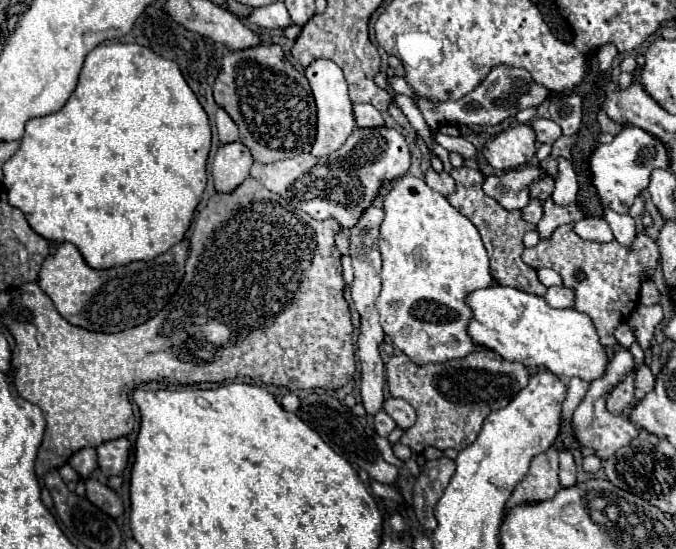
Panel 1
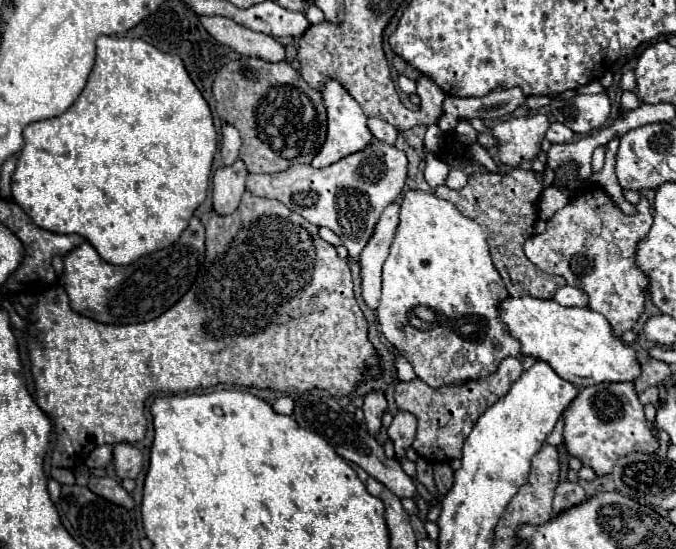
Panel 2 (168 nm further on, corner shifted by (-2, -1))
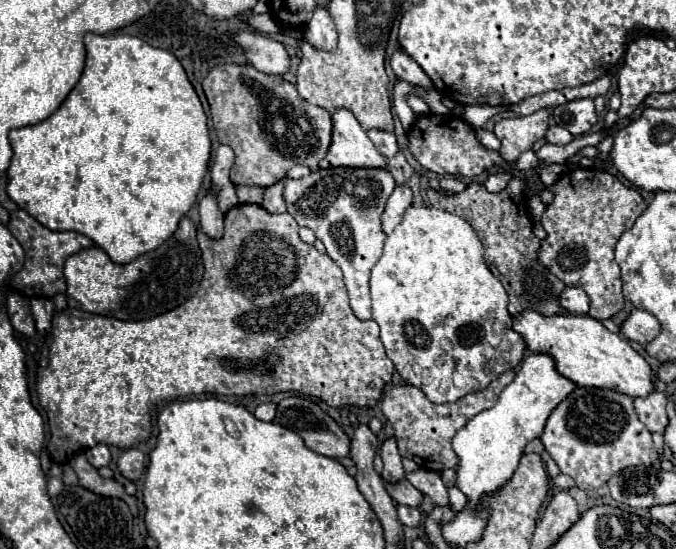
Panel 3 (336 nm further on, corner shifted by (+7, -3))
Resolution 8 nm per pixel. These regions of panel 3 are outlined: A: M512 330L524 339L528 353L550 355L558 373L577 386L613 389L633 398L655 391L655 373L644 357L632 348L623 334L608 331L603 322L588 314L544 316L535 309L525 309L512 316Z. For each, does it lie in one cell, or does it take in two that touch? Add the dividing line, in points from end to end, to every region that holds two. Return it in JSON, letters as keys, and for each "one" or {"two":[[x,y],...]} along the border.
{"A":"one"}

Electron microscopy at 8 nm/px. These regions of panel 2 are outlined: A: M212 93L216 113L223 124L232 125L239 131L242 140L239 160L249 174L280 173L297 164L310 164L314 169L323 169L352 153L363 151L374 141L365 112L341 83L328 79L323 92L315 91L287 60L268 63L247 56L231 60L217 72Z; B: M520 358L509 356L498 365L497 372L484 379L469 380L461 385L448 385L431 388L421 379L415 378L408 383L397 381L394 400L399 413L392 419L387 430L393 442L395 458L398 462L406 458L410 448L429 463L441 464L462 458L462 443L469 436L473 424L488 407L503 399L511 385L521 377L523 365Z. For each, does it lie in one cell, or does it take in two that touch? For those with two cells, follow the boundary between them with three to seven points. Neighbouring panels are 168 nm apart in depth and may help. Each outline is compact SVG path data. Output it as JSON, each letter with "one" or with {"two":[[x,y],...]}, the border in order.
{"A":{"two":[[322,92],[321,96],[327,117],[326,136],[310,164]]},"B":{"two":[[399,411],[406,410],[416,419],[416,430],[411,443],[412,447]]}}

